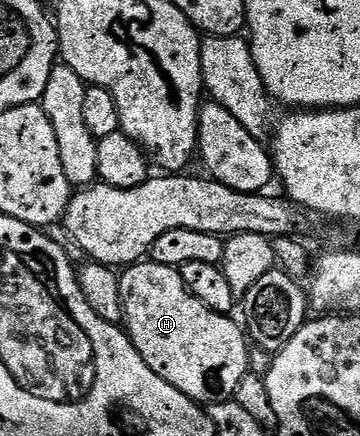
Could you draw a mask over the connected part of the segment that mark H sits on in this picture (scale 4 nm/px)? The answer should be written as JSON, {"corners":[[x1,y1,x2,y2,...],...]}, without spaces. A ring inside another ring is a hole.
{"corners":[[142,261,126,266,120,272,120,277,121,300,125,310,123,327,135,345,139,357,147,361,149,368,198,405,232,400,239,389,239,381,243,381,243,377,250,374,251,347,242,324,240,327,235,321,236,318,207,309,203,301,199,301,189,292,180,270,176,267]]}

